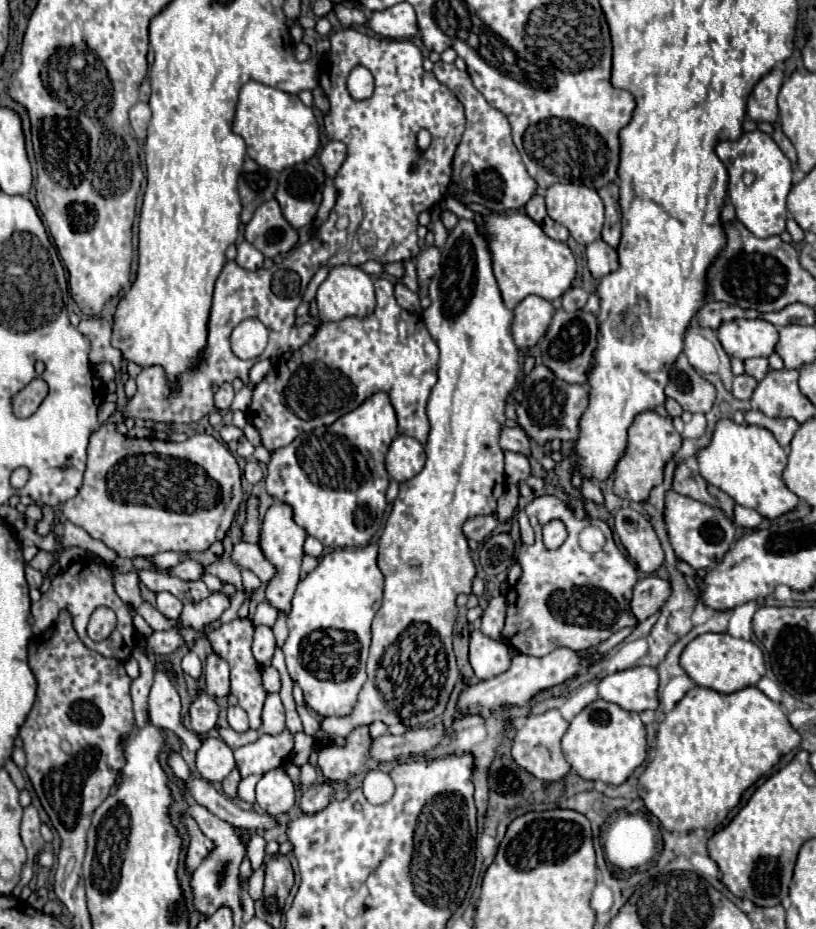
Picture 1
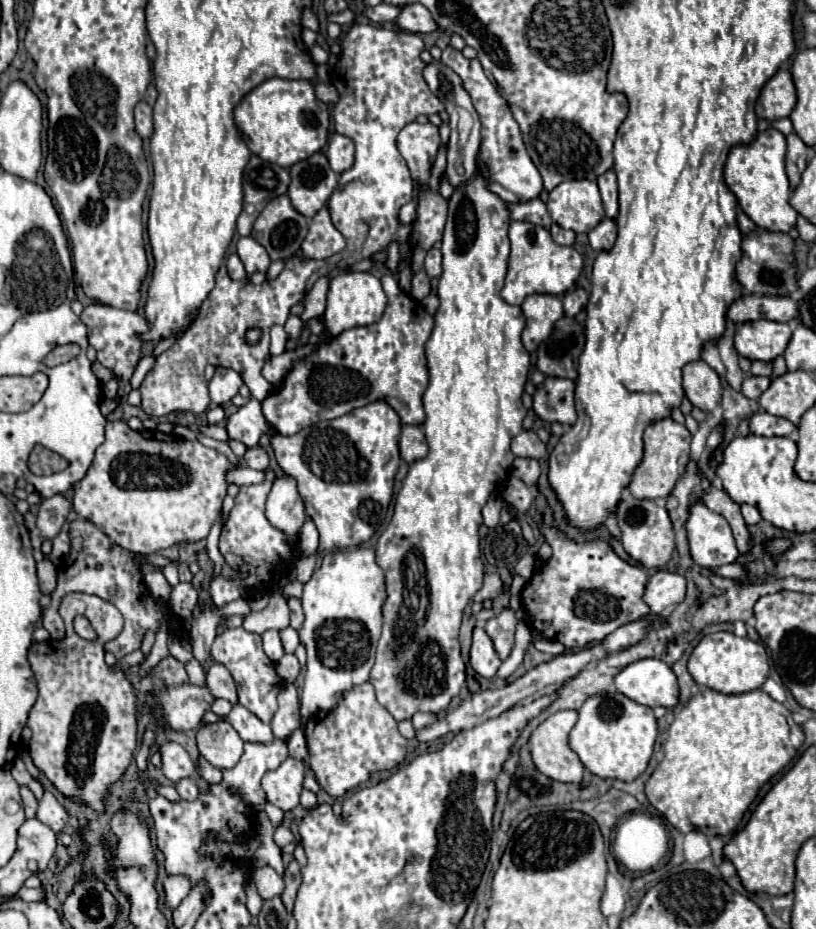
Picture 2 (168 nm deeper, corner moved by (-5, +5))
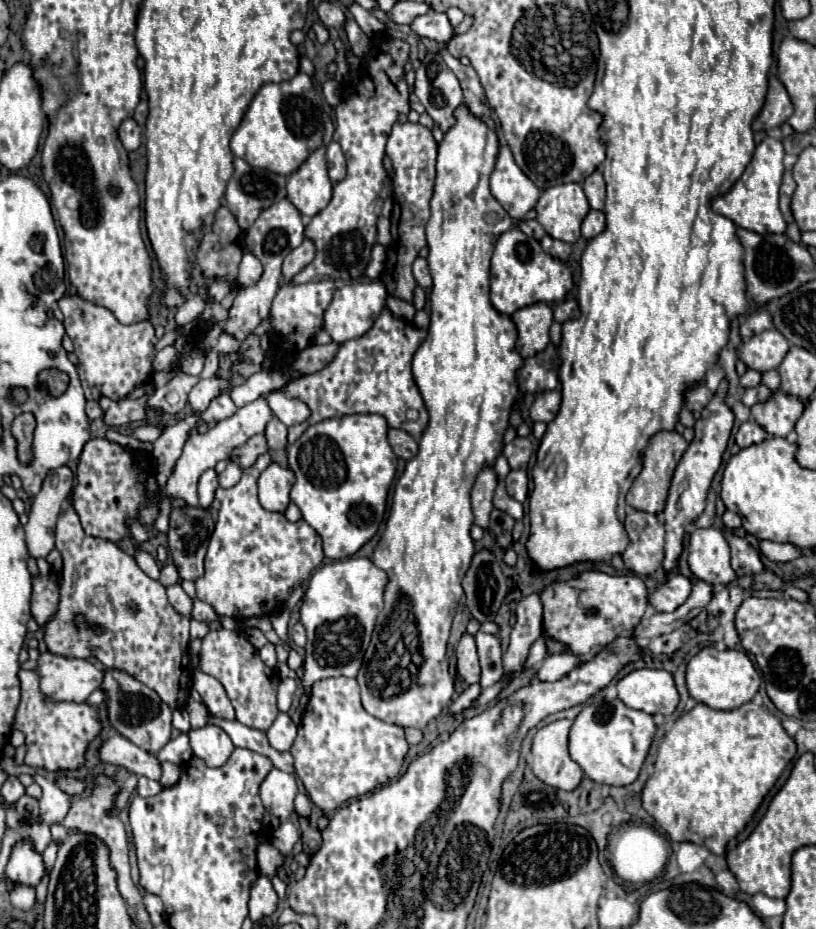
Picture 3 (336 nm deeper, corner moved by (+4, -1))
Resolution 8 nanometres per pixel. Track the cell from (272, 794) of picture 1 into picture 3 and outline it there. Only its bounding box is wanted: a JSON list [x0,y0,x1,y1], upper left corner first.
[260,769,298,821]

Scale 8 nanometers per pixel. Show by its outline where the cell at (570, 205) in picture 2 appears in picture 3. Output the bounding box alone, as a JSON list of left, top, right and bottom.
[536,183,590,243]

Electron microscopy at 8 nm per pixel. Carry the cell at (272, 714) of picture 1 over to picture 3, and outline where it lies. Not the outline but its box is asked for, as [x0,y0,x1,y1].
[266,713,296,751]

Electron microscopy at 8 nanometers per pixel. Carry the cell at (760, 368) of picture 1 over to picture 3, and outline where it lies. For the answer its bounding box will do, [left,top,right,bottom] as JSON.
[740,369,762,389]

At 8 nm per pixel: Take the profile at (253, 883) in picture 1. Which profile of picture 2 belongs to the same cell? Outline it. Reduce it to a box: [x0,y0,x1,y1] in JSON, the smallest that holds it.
[255,867,285,899]

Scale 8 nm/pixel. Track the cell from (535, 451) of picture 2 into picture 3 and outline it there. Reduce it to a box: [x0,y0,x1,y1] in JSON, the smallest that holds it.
[502,437,532,469]

